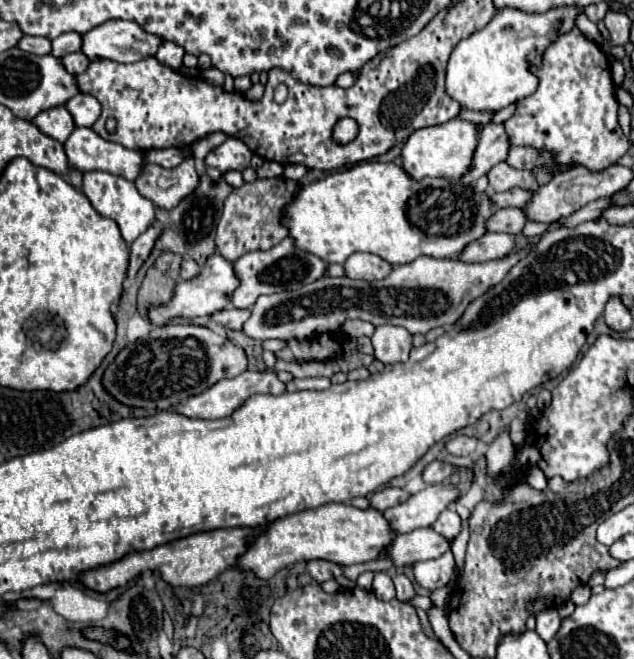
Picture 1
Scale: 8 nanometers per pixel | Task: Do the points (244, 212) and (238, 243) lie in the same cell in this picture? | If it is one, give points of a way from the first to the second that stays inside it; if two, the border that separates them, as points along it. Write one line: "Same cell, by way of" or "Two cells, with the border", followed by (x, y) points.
Same cell, by way of (255, 217)

